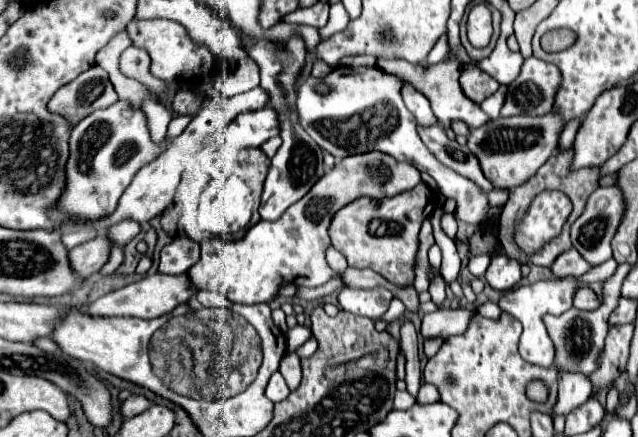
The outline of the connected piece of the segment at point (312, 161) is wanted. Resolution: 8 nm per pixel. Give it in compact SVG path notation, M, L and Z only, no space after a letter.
M244 39L250 57L258 63L262 83L260 87L268 93L270 107L278 113L280 121L280 133L282 133L282 145L278 153L272 157L272 167L268 171L264 193L262 193L262 205L260 205L260 217L266 221L276 221L280 215L290 207L290 203L296 203L300 197L304 197L310 187L324 175L324 163L322 163L322 149L310 139L310 135L302 129L298 111L296 111L296 99L298 99L298 85L300 85L300 73L304 69L304 47L292 39L288 47L278 49L278 59L274 65L270 65L270 57L260 57L260 43L248 43Z

